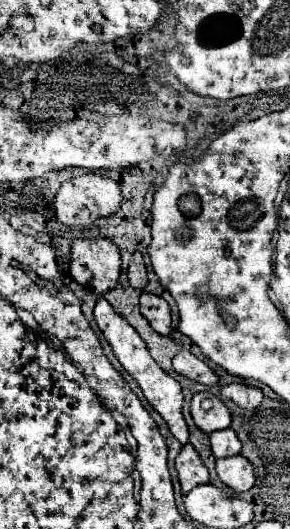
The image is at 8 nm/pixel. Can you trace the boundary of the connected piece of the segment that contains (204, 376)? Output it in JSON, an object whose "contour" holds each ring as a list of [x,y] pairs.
{"contour":[[[190,351],[178,353],[172,359],[172,367],[176,373],[180,373],[188,379],[194,379],[198,383],[204,383],[204,385],[216,385],[218,383],[218,375],[202,359],[192,355]]]}

